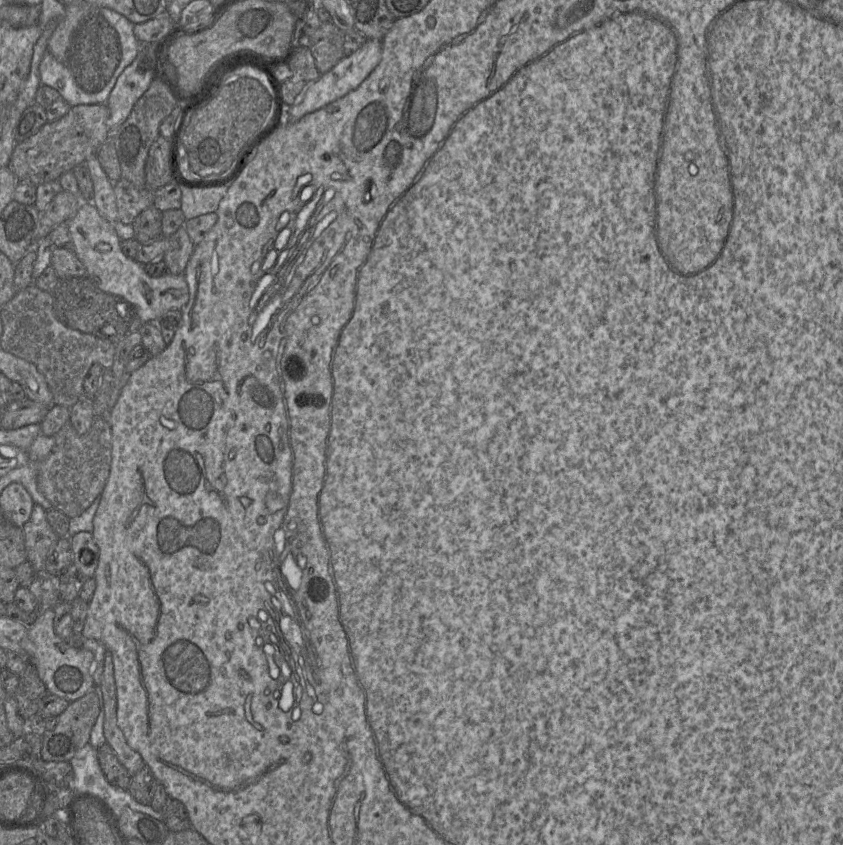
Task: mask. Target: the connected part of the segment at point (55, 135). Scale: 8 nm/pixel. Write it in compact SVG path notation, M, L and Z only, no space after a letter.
M87 104L87 105L77 105L70 107L69 111L59 120L47 122L42 126L34 135L27 138L22 142L15 144L8 167L15 174L19 181L24 181L26 183L32 183L34 185L40 185L49 181L58 180L59 177L68 171L72 171L77 165L83 164L94 155L97 155L99 148L108 140L110 135L110 130L107 126L107 120L109 118L109 109L106 104Z

